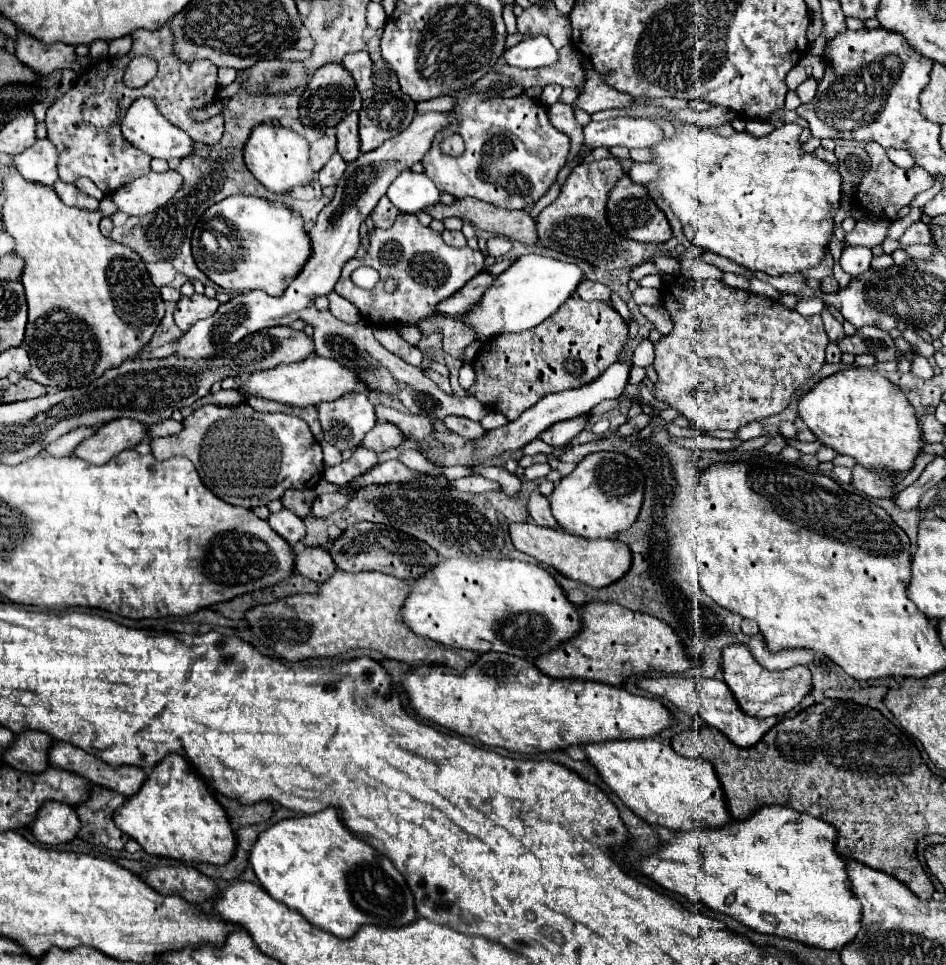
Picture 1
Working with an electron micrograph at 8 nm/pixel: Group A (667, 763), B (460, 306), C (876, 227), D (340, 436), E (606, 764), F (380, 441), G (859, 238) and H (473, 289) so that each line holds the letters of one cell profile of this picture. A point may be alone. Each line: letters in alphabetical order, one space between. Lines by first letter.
A E
B H
C G
D
F

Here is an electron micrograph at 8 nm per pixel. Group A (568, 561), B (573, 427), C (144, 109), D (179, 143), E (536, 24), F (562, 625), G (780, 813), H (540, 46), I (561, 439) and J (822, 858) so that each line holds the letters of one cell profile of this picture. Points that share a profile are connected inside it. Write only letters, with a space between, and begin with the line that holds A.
A
B I
C D
E
F
G J
H

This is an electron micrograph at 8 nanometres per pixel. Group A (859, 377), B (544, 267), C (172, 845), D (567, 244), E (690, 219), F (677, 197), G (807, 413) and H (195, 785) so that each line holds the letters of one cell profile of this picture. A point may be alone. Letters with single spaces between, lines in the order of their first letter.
A G
B
C H
D
E F

